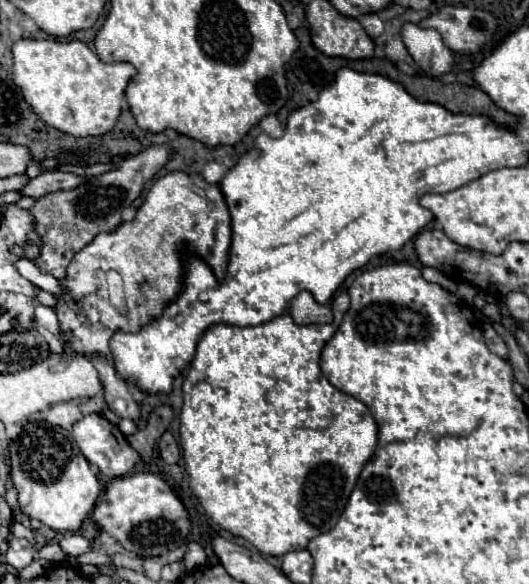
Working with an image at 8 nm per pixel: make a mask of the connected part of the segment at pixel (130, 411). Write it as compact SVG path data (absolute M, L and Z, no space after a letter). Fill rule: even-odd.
M98 353L88 355L88 359L96 365L96 369L100 373L100 381L104 385L104 397L106 397L108 407L118 417L126 417L126 419L132 419L132 421L140 421L140 417L142 417L140 405L136 403L136 399L130 393L128 385L116 375L116 369L114 369L112 361L108 361L104 355L98 355Z

